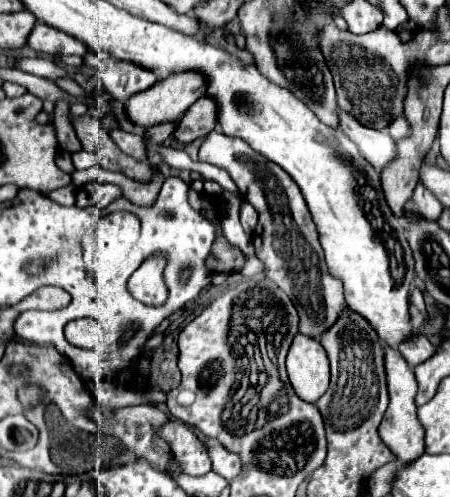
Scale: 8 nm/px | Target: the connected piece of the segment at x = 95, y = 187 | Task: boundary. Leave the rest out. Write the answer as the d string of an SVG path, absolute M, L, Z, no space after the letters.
M88 182L78 188L76 194L76 206L86 208L86 206L98 206L106 208L114 198L118 198L122 192L114 184L100 184L100 182Z

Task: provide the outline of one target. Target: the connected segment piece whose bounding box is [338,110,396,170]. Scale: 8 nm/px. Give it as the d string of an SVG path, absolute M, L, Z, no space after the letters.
M338 110L340 116L340 128L342 132L358 146L362 156L374 166L374 168L384 168L394 156L396 156L396 146L390 134L374 128L366 128L360 124L354 116L348 116L348 112Z

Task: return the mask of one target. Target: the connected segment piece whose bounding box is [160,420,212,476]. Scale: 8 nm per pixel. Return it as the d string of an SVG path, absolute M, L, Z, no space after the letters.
M170 420L166 426L162 426L160 436L164 440L168 440L174 458L182 464L184 474L202 476L202 474L210 472L212 462L208 460L208 450L188 430L186 424L182 424L180 420Z

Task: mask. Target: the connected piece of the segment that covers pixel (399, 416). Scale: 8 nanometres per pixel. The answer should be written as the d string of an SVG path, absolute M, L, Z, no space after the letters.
M386 346L386 372L388 372L388 392L390 392L390 406L384 414L384 420L380 424L380 438L382 442L392 450L392 454L398 458L400 466L412 464L412 460L418 460L424 454L424 428L418 422L416 416L416 380L414 372L406 364L406 360L400 356L398 350Z

